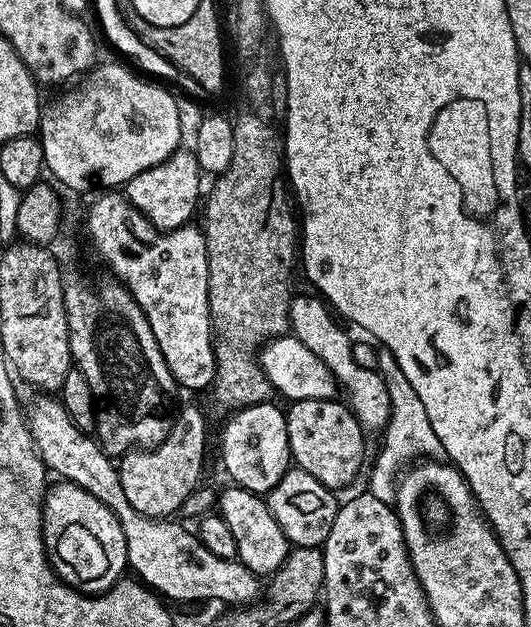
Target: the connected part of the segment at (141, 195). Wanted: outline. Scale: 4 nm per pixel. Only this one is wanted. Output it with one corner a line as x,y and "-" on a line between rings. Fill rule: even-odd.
177,150
167,160
136,174
124,185
124,195
130,204
163,232
171,232
174,228
183,228
191,223
195,219
194,211
197,213
200,208
202,194
199,181
202,169
199,168
193,151
184,151

